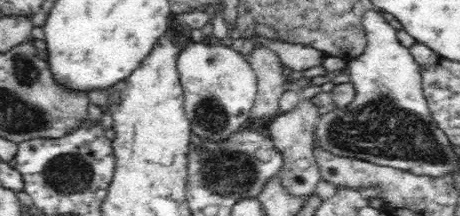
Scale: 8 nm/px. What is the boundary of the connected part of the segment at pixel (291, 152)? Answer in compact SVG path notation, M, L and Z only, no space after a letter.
M301 97L295 108L281 115L277 114L269 124L270 140L282 156L278 181L289 196L296 196L299 200L315 192L315 186L322 179L314 153L314 146L317 144L315 126L321 116L318 109L319 107L313 106L308 99Z

